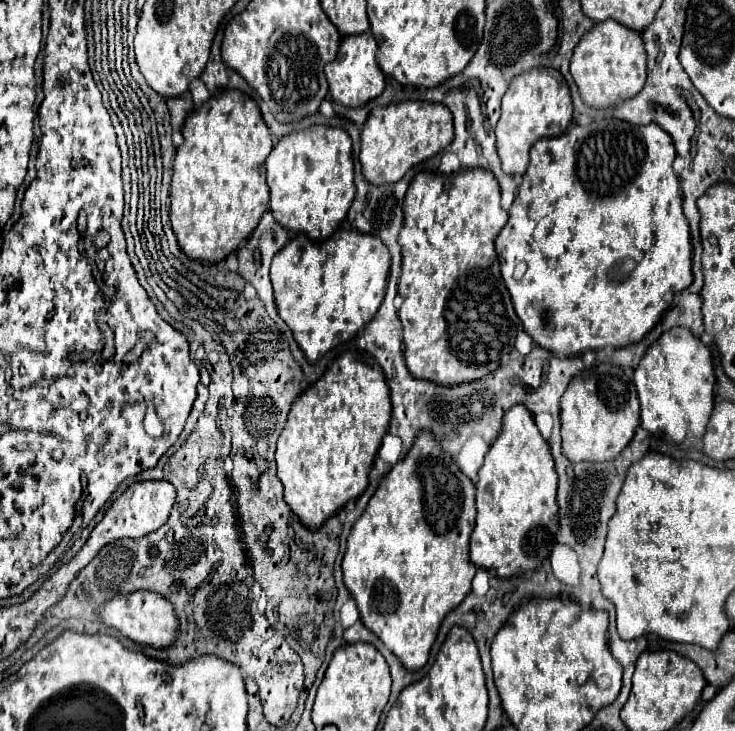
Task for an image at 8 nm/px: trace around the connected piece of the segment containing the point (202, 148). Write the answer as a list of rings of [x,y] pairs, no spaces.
[[[229,89],[207,99],[199,109],[191,111],[183,125],[183,143],[177,147],[171,181],[171,227],[179,247],[199,261],[219,263],[225,255],[239,249],[253,233],[261,215],[267,211],[269,189],[265,183],[265,159],[273,149],[269,127],[265,125],[257,103],[243,91]]]

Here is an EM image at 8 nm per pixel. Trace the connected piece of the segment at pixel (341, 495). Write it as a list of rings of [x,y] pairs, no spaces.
[[[361,351],[359,353],[343,353],[325,373],[323,377],[305,389],[291,405],[287,425],[277,441],[277,477],[285,489],[285,501],[293,509],[293,513],[307,527],[319,527],[325,519],[335,515],[345,507],[347,501],[357,499],[367,487],[369,467],[377,455],[383,435],[387,433],[391,417],[391,401],[389,387],[385,383],[385,375],[379,363]]]

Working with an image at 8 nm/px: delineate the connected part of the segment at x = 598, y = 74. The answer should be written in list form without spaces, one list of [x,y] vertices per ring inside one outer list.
[[[613,19],[597,23],[577,43],[571,59],[571,75],[581,91],[581,99],[589,107],[607,109],[635,97],[647,79],[647,55],[641,35]]]

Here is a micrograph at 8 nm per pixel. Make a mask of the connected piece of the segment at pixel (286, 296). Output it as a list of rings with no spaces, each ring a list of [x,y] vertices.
[[[335,231],[325,241],[293,237],[271,263],[271,283],[279,317],[289,325],[307,361],[315,363],[335,345],[351,339],[383,303],[389,251],[381,239],[361,231]]]

